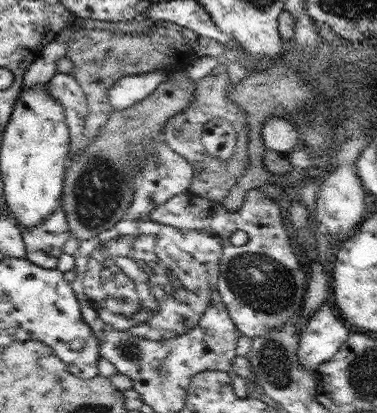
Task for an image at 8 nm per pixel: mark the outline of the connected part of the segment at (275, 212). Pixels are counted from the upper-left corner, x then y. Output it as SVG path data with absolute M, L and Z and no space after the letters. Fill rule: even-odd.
M261 188L249 190L245 196L245 202L235 212L229 212L223 203L196 196L192 192L177 194L169 198L167 202L159 204L150 215L149 220L159 224L167 224L185 232L200 230L200 232L212 232L212 234L220 236L221 260L219 262L220 273L217 280L217 290L239 332L251 340L255 336L269 333L271 329L281 329L293 315L302 310L308 290L309 272L303 268L292 240L294 226L285 216L283 208L270 196L265 196ZM238 230L245 231L249 235L248 241L241 246L231 244L230 240L233 233Z

